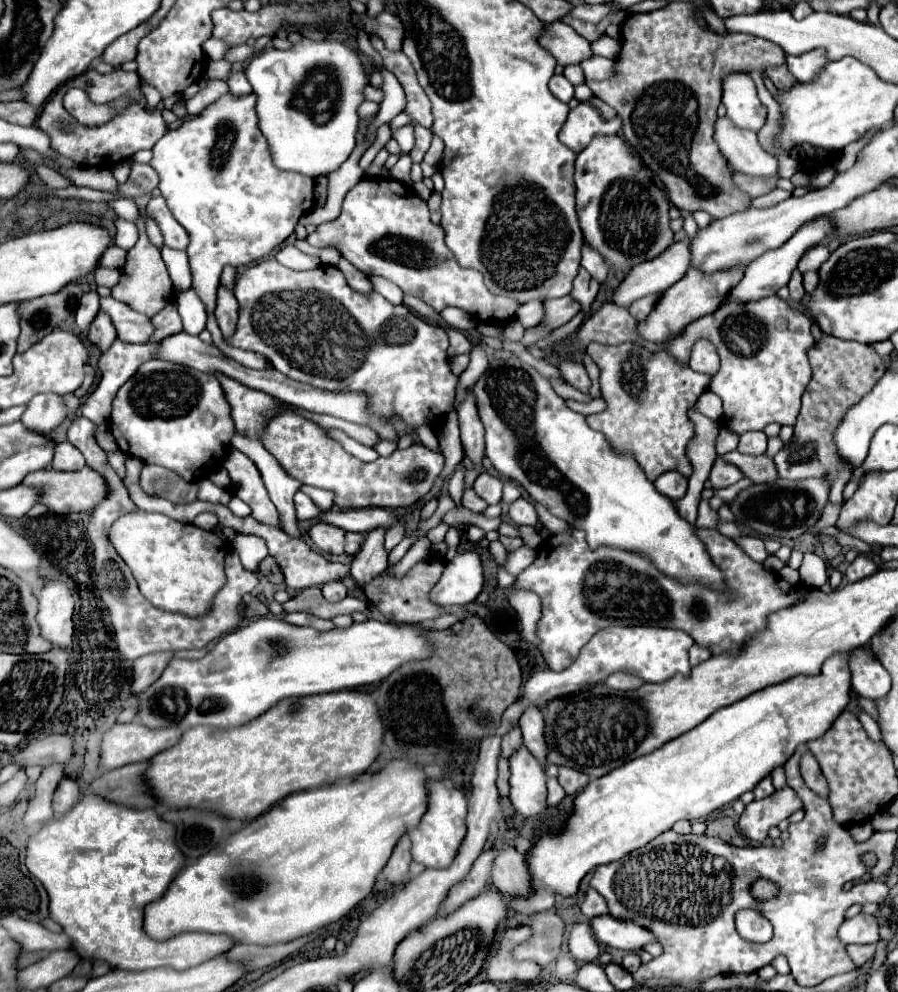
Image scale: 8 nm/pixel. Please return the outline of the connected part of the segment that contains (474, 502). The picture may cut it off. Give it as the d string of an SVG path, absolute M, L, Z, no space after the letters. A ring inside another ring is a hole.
M467 488L467 490L465 490L461 502L463 502L465 508L469 508L469 510L473 510L473 512L485 512L485 508L487 508L487 502L481 500L481 498L475 494L473 488Z

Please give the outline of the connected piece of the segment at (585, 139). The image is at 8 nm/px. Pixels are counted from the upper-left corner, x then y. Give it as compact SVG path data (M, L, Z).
M581 102L577 108L573 108L559 132L559 140L571 148L575 154L593 140L599 132L615 134L621 128L621 120L615 116L613 120L603 120L601 114L587 102Z

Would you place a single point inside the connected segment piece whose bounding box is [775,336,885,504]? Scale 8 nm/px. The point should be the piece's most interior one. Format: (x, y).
(843, 371)

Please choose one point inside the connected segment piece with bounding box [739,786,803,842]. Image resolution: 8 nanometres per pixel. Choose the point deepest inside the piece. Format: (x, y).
(760, 816)

